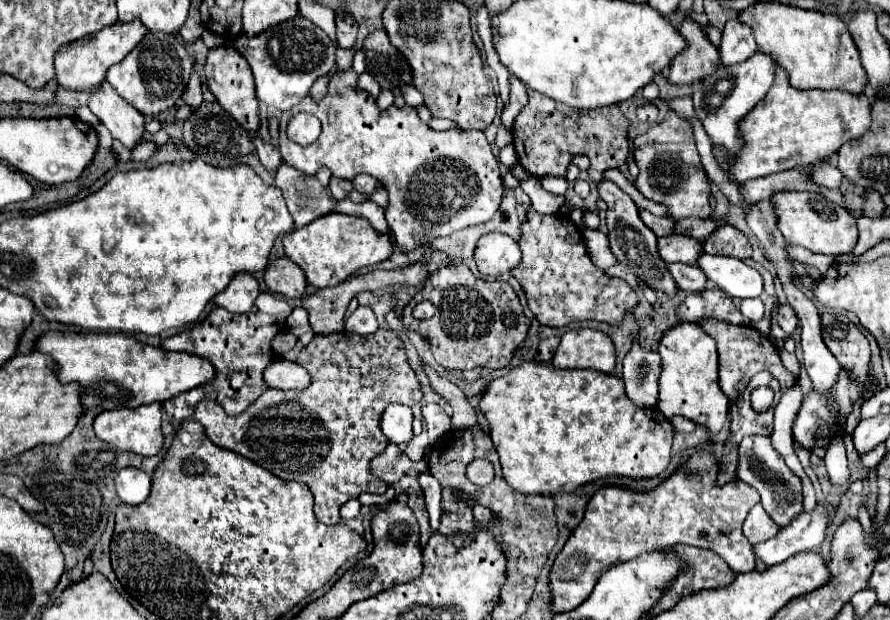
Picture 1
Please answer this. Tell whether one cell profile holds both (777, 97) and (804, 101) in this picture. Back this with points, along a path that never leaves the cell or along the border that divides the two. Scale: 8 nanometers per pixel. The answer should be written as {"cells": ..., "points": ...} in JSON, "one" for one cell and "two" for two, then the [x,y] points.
{"cells":"one","points":[[789,102]]}

